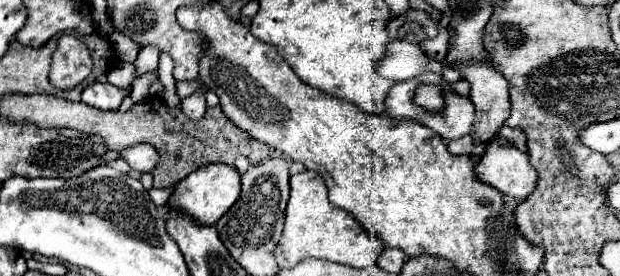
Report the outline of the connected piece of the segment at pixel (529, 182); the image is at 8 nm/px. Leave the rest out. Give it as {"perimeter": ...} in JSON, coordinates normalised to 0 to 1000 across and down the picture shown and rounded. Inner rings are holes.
{"perimeter":[[[798,504],[782,533],[782,562],[766,598],[766,627],[776,663],[840,728],[866,670],[866,620],[856,605],[853,562],[815,504]]]}

